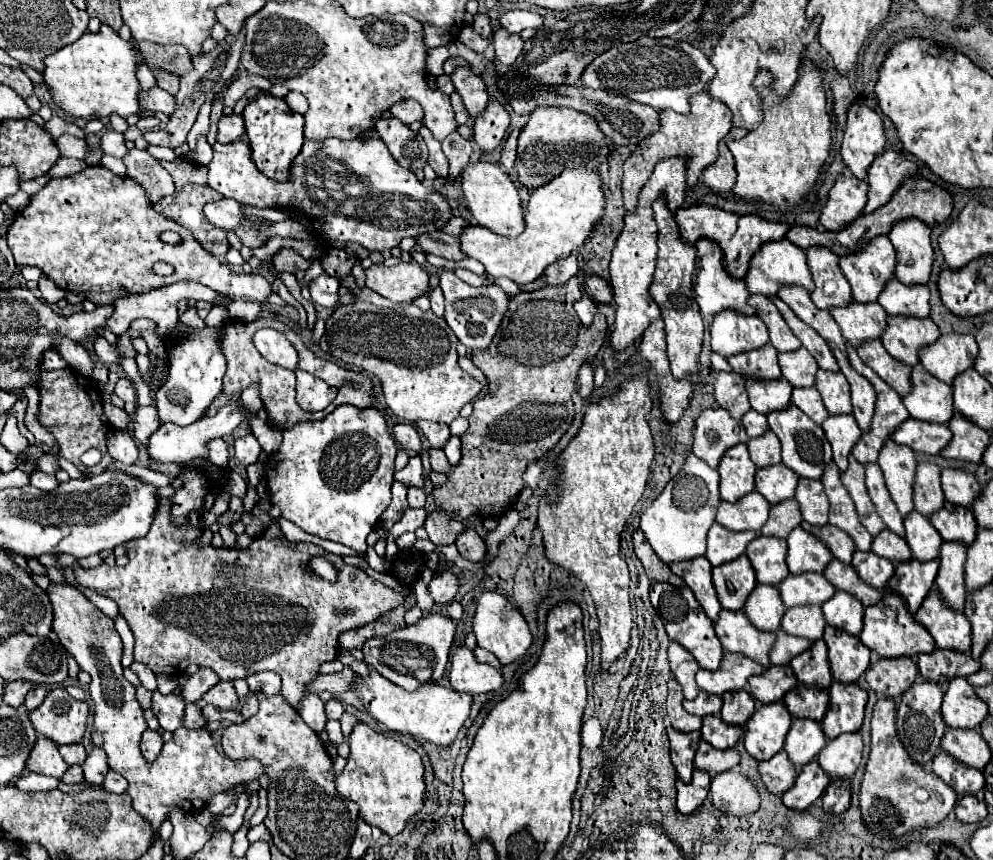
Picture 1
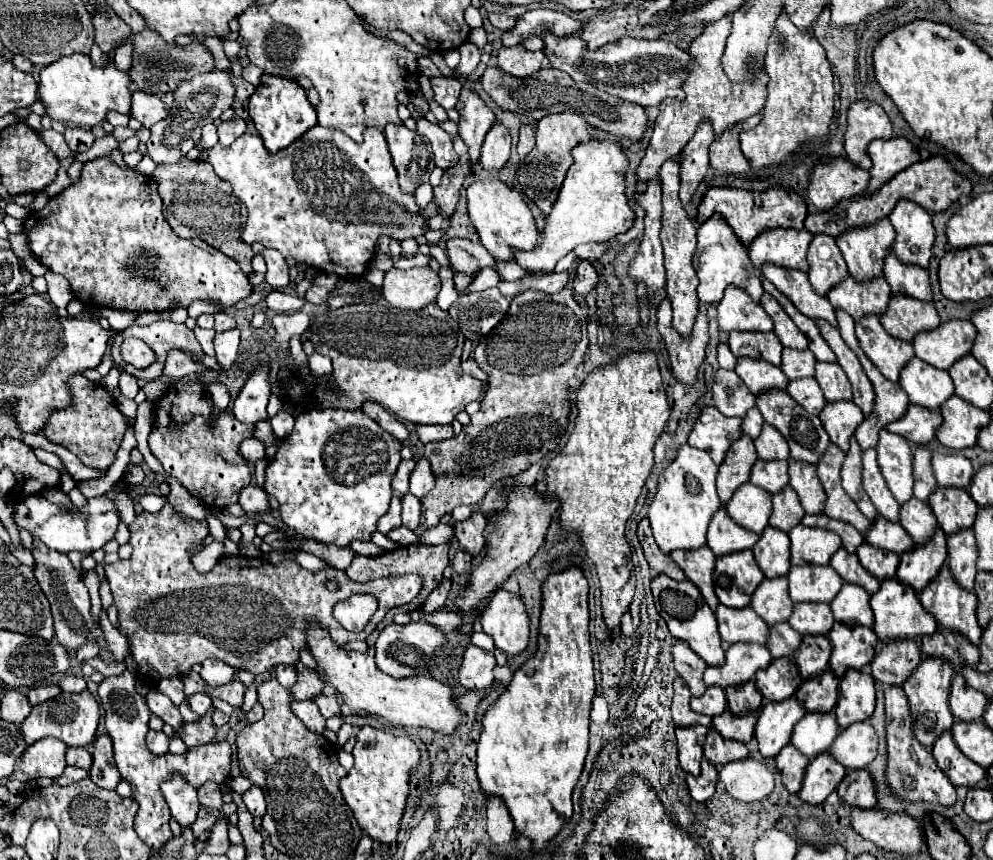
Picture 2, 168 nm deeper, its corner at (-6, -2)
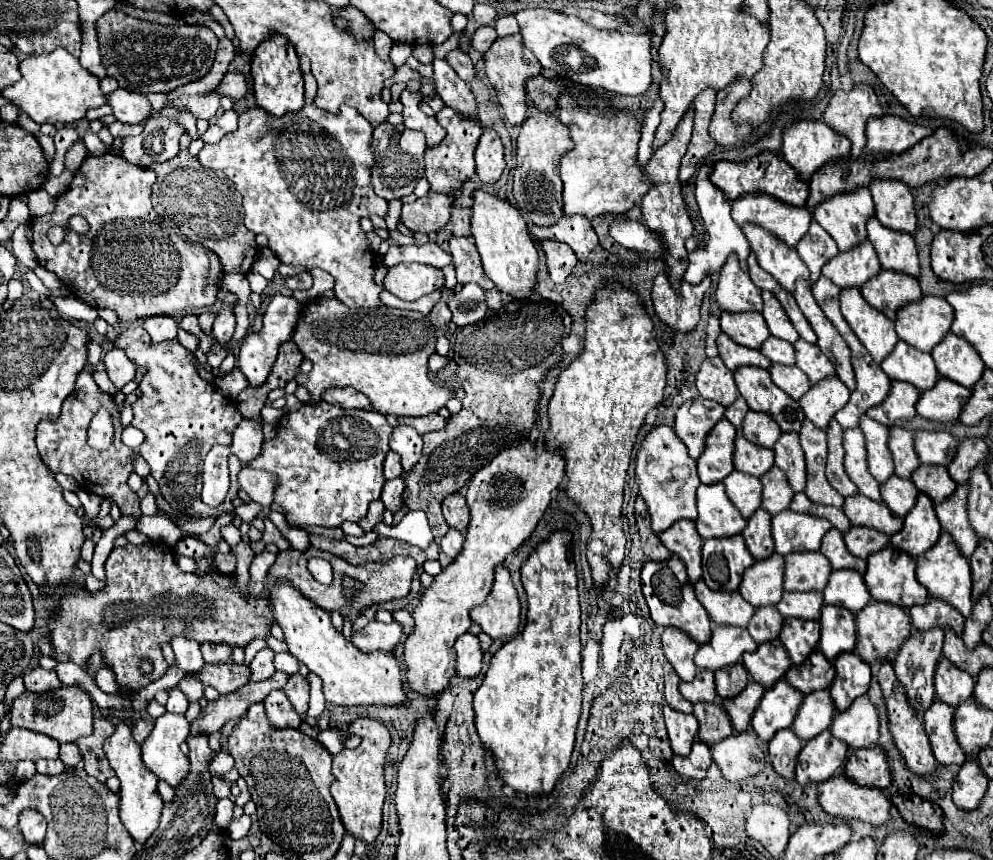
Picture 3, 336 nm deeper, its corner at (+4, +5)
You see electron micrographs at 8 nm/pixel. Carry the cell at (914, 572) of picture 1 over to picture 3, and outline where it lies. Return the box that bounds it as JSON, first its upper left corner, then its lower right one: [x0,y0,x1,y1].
[891,493,941,557]

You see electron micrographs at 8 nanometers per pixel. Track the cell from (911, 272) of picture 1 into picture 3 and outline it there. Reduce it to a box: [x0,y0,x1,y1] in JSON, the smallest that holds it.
[869,179,917,233]

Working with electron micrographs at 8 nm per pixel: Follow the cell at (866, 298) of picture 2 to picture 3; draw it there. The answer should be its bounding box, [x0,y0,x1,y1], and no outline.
[823,239,881,287]

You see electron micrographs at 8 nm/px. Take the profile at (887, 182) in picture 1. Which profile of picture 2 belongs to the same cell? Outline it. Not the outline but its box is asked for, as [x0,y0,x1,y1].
[867,138,929,196]

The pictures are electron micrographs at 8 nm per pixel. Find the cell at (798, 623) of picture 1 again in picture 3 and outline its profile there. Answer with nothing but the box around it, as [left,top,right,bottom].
[777,591,823,619]

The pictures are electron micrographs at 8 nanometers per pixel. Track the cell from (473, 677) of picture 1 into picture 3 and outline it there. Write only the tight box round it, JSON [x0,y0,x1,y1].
[455,633,483,677]

